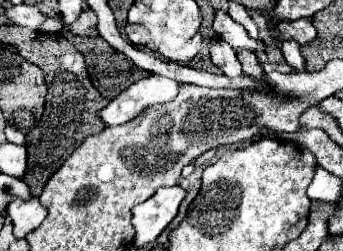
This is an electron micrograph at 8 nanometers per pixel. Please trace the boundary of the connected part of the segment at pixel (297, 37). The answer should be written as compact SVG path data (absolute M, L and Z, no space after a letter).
M311 17L297 19L297 21L293 21L293 23L279 23L277 29L281 31L283 39L293 39L293 41L297 41L297 43L301 43L301 45L311 43L311 41L315 39L315 35L317 35L317 29L313 27Z

